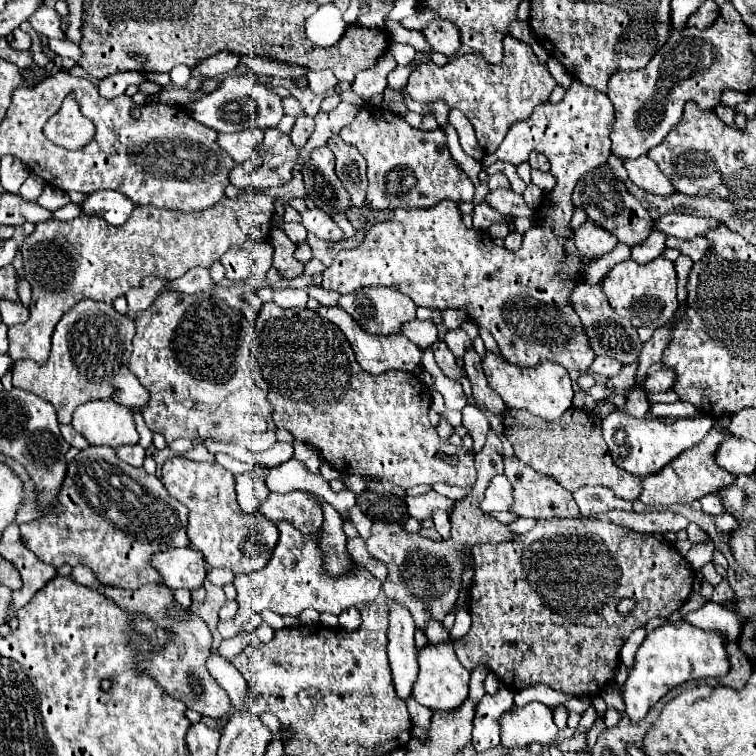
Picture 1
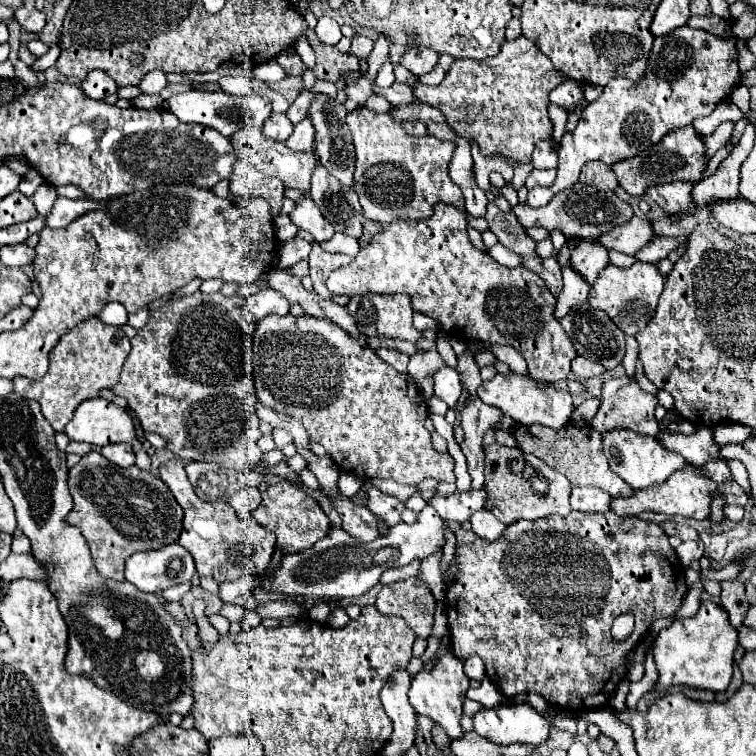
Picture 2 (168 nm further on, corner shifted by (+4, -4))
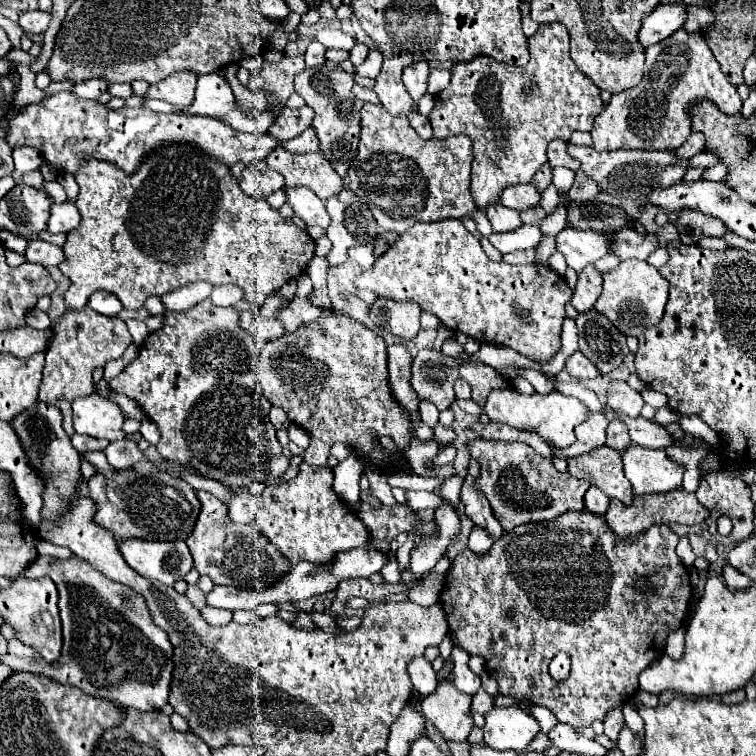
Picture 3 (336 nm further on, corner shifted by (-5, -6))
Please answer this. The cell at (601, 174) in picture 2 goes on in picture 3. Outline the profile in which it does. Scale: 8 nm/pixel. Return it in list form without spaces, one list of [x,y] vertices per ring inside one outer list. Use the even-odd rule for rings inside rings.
[[[581,169],[575,171],[575,183],[573,183],[573,189],[569,191],[569,197],[575,203],[587,203],[587,201],[593,201],[597,193],[599,193],[599,187],[595,187],[595,183]]]

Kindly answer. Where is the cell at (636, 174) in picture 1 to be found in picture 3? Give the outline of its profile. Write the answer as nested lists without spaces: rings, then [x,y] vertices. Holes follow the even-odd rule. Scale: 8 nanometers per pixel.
[[[685,209],[685,213],[679,213],[675,227],[679,231],[681,241],[687,245],[699,245],[703,237],[715,239],[715,237],[723,237],[729,231],[723,221],[691,209]]]

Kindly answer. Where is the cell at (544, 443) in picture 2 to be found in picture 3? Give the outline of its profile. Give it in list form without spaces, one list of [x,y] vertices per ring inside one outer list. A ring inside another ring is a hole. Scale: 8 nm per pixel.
[[[603,445],[587,455],[567,459],[567,463],[569,463],[569,473],[573,477],[587,479],[591,485],[599,487],[609,497],[619,499],[623,505],[633,503],[631,483],[627,483],[627,477],[623,473],[619,451],[613,451],[611,447]]]

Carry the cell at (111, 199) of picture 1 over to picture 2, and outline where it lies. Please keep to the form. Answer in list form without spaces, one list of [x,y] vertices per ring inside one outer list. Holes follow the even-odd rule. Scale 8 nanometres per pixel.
[[[58,197],[52,213],[46,217],[46,225],[48,227],[66,227],[68,223],[72,223],[74,219],[78,219],[82,213],[94,211],[94,209],[106,209],[108,201],[90,201],[90,199],[66,199],[66,197]]]

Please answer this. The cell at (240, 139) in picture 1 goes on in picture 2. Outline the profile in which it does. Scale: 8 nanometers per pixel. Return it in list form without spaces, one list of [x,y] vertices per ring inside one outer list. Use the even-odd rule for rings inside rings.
[[[240,129],[236,135],[232,135],[232,143],[234,143],[234,149],[238,151],[240,157],[246,157],[254,167],[264,169],[266,175],[274,175],[274,177],[282,179],[282,183],[286,187],[308,191],[308,187],[310,187],[310,175],[312,175],[312,171],[314,171],[314,167],[318,163],[312,153],[292,151],[284,143],[266,139],[260,129]]]

